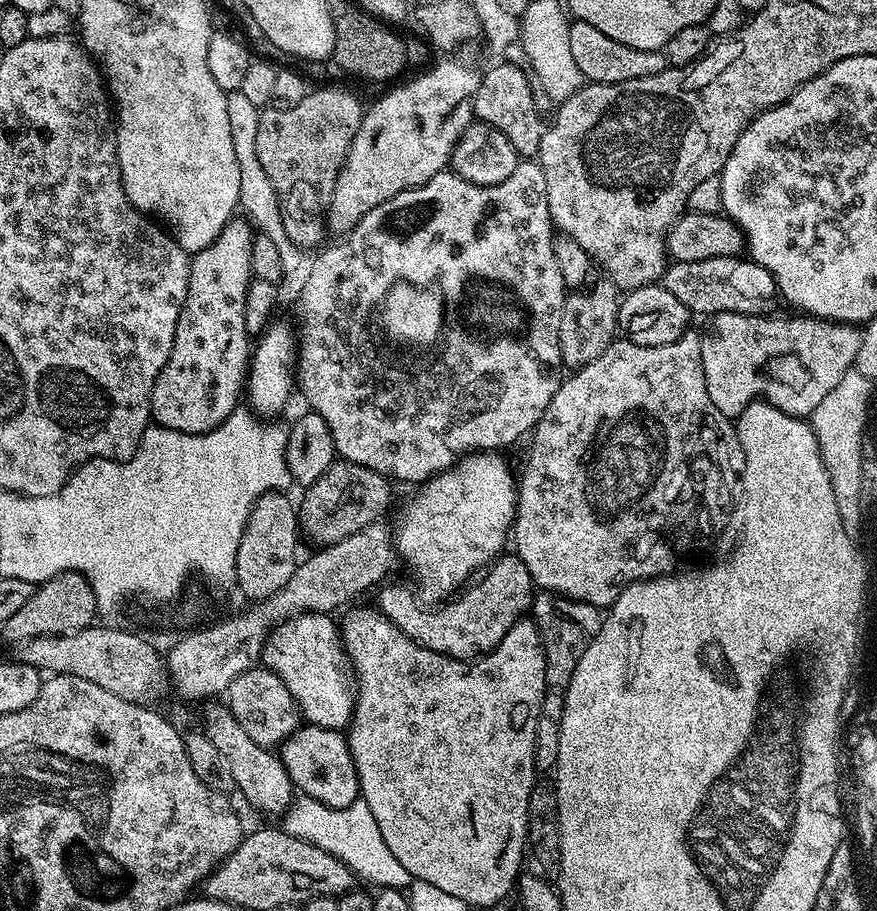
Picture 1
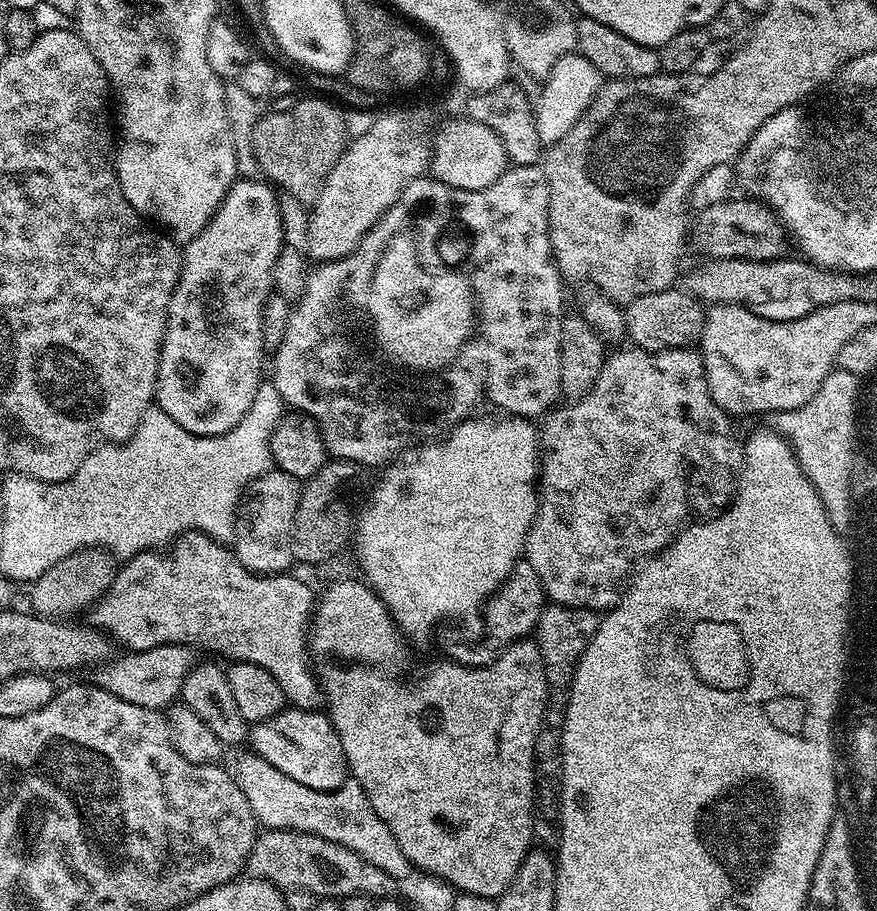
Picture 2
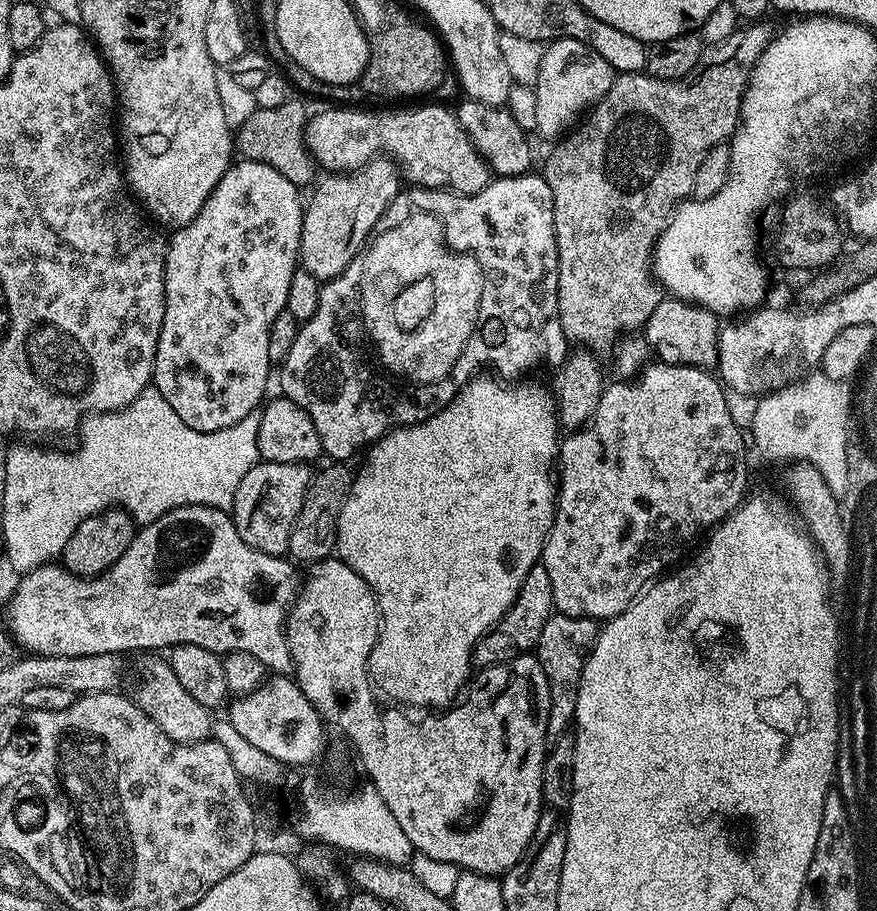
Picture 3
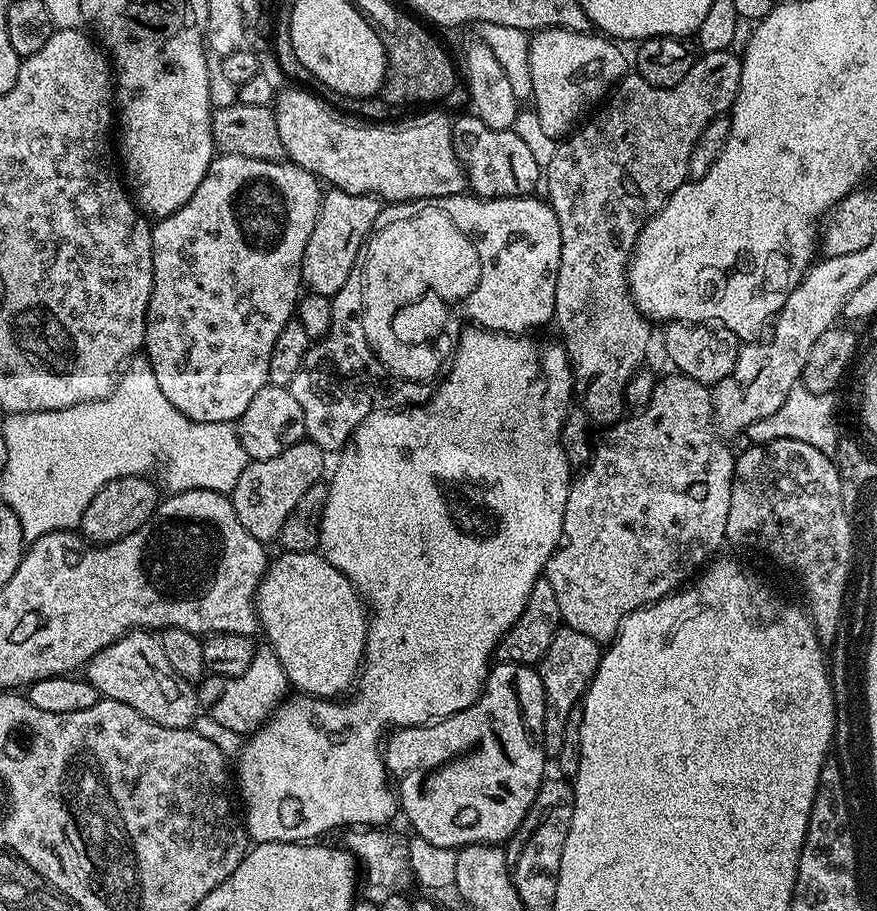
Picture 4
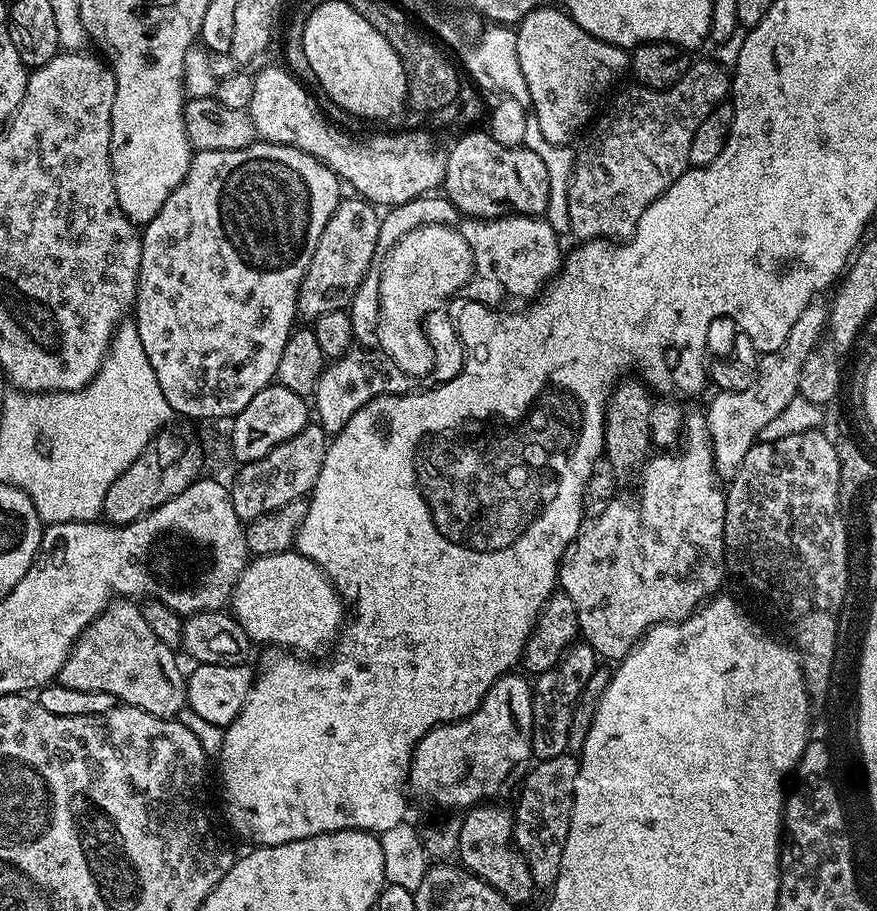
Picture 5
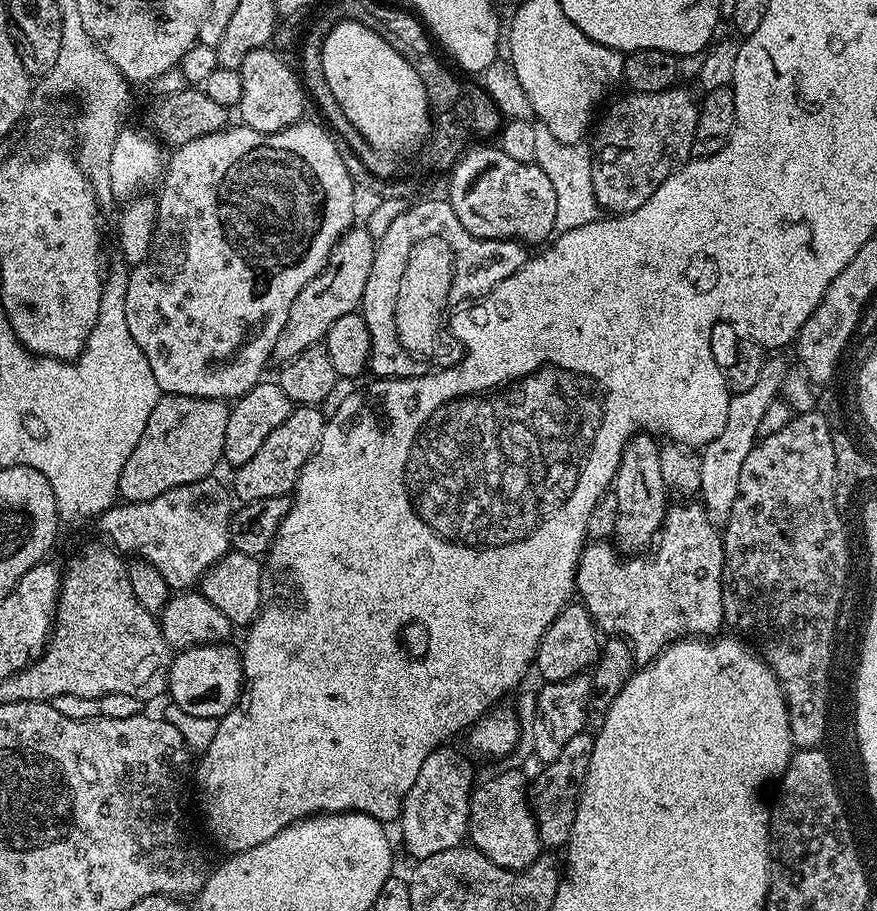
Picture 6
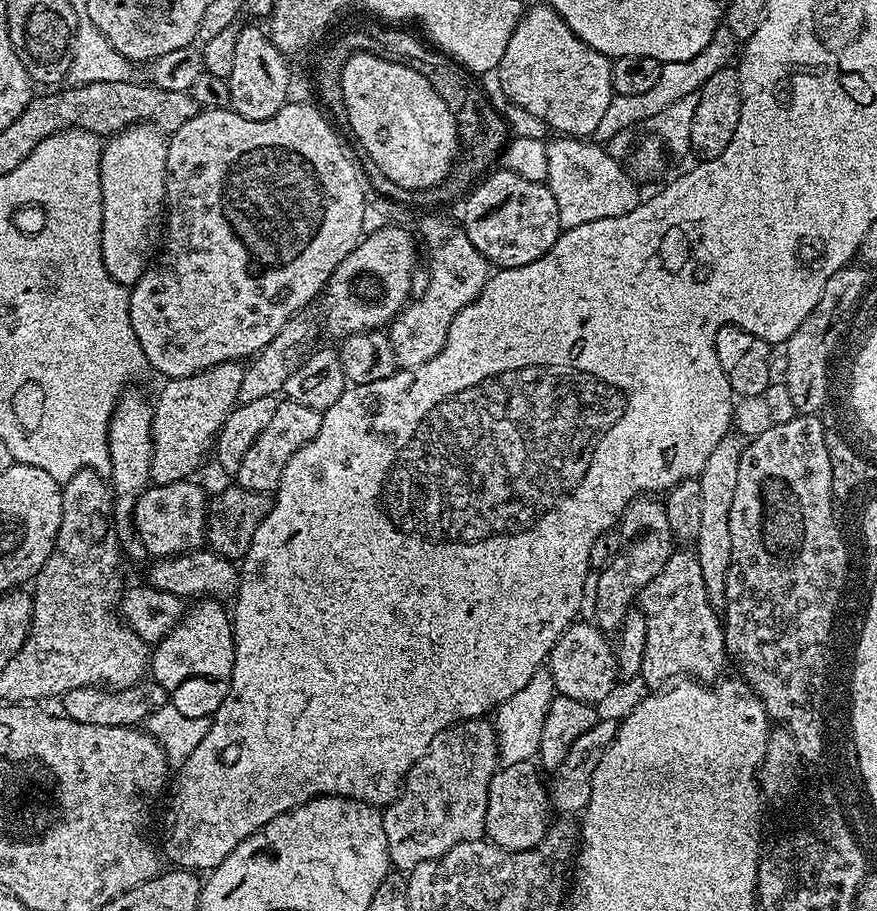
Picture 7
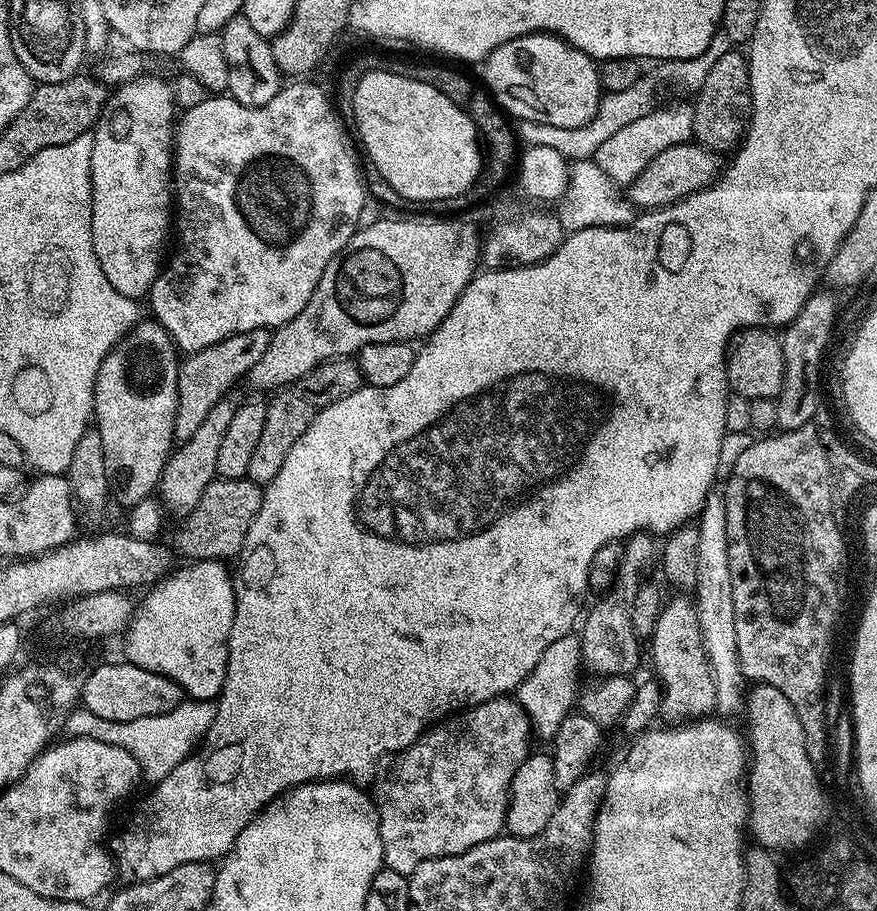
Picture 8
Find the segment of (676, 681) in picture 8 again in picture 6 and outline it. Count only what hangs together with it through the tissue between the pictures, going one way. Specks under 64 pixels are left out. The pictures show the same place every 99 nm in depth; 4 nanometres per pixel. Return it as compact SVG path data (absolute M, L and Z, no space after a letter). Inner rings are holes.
M673 503L664 516L654 547L643 554L622 558L621 553L608 542L585 543L584 551L580 553L575 590L579 603L592 615L592 622L601 633L627 640L637 665L651 664L668 645L678 640L712 638L725 627L722 606L724 538L721 529L709 518L703 503L695 503Z

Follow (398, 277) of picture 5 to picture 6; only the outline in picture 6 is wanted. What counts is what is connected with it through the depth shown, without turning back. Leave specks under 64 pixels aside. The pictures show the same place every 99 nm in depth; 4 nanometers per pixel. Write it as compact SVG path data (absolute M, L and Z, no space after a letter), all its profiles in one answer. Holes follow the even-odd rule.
M429 238L419 243L415 255L406 262L399 291L396 292L398 319L398 338L402 348L413 348L414 354L423 357L425 353L420 349L420 340L442 340L440 323L445 321L441 309L449 309L453 255L446 242L436 238Z

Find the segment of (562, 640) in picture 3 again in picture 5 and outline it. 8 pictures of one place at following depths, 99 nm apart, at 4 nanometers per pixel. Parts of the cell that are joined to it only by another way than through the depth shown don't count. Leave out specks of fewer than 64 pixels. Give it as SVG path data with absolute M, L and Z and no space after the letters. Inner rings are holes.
M577 642L565 650L564 655L548 672L541 672L532 684L534 722L532 723L532 755L537 761L554 758L568 752L570 718L574 718L574 706L590 678L598 667L596 651L588 644Z

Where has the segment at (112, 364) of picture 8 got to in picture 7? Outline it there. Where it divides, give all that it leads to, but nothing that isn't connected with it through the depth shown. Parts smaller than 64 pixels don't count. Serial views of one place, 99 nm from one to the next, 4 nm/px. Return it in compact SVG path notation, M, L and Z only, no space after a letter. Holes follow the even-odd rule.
M121 396L116 409L112 411L112 421L108 423L108 449L112 470L110 487L114 493L112 519L116 521L116 533L120 539L122 556L125 561L133 560L141 566L149 563L150 557L132 519L138 498L149 487L152 475L152 409L140 396Z

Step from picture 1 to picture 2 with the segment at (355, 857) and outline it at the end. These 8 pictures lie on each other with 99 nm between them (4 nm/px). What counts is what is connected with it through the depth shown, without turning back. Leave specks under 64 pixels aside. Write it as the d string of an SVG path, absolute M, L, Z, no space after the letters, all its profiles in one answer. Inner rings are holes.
M251 750L240 752L236 756L236 768L234 775L242 794L246 794L246 802L250 802L250 810L254 810L257 825L265 829L281 828L291 832L305 832L314 834L318 838L326 838L330 842L338 842L366 858L372 866L378 866L378 870L386 870L397 882L407 881L413 875L412 863L402 854L398 842L394 842L394 834L390 834L390 826L374 814L374 806L370 806L370 798L366 798L366 790L354 779L347 779L341 788L335 788L333 792L323 792L322 790L310 790L310 786L302 786L302 782L294 782L294 778L286 778L282 770L274 770L266 758L256 755Z

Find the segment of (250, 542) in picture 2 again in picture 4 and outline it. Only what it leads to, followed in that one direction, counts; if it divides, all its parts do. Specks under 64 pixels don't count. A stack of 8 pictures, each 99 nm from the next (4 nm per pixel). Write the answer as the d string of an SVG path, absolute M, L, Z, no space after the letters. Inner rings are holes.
M305 438L290 446L290 450L282 450L282 454L275 458L251 461L246 470L242 470L230 493L238 522L242 522L242 526L262 542L279 541L282 526L286 518L290 518L294 506L298 506L302 494L306 494L310 486L321 483L324 460L325 452L313 440Z

